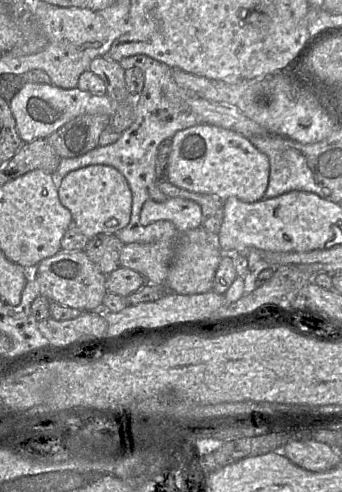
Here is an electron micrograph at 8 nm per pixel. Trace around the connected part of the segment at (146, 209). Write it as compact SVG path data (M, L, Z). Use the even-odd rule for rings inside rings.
M168 198L164 202L147 200L141 210L140 222L149 225L159 220L172 222L179 232L201 227L201 207L192 200Z

